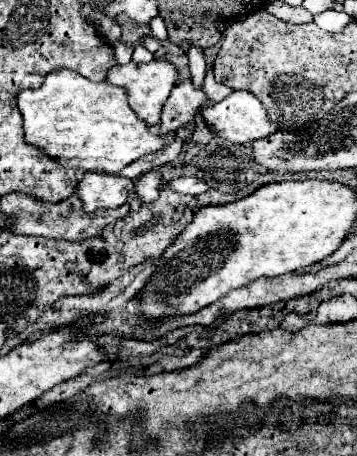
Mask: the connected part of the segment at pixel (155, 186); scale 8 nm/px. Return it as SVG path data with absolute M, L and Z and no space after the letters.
M149 170L135 178L135 192L139 194L141 202L153 202L159 196L159 184L161 184L161 172Z

